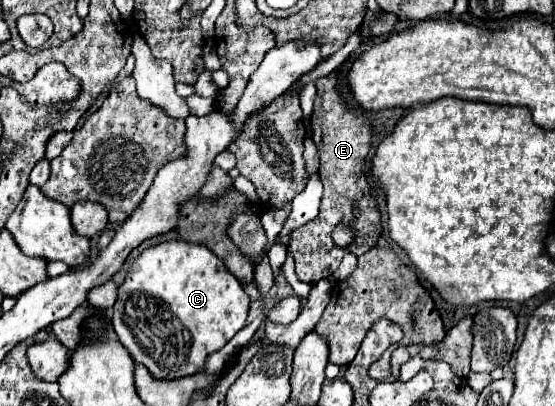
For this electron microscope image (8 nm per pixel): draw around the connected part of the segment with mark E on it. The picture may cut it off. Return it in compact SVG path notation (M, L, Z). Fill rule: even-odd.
M336 73L318 79L316 89L318 95L314 101L314 113L310 123L312 123L312 141L320 157L318 177L324 185L324 195L318 217L302 227L296 227L290 233L288 243L288 255L292 255L294 259L296 277L308 285L332 277L344 253L356 251L356 255L362 255L370 251L380 237L380 213L376 201L370 195L370 185L364 177L364 159L370 151L370 121L364 119L362 115L356 115L354 107L344 97L340 97L336 89ZM338 225L356 231L354 241L346 247L338 247L332 241L332 233L336 231Z

